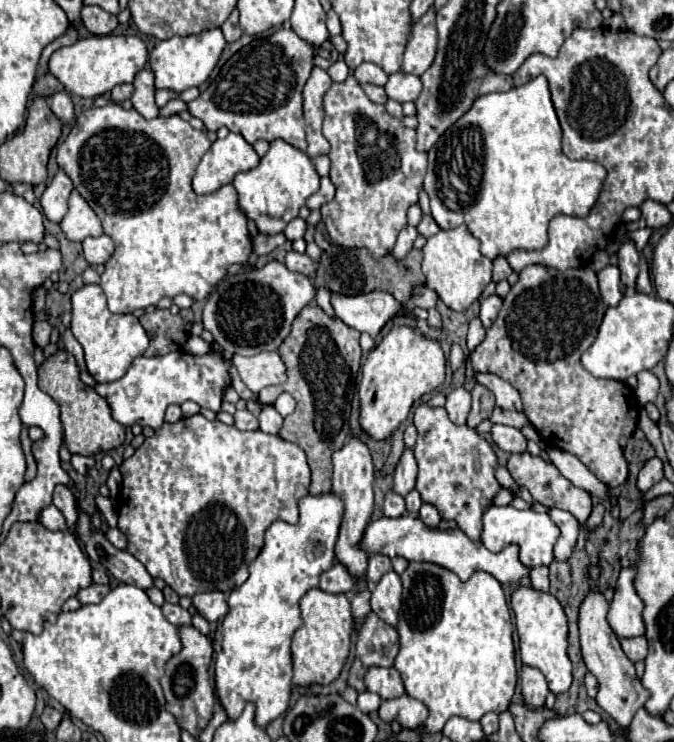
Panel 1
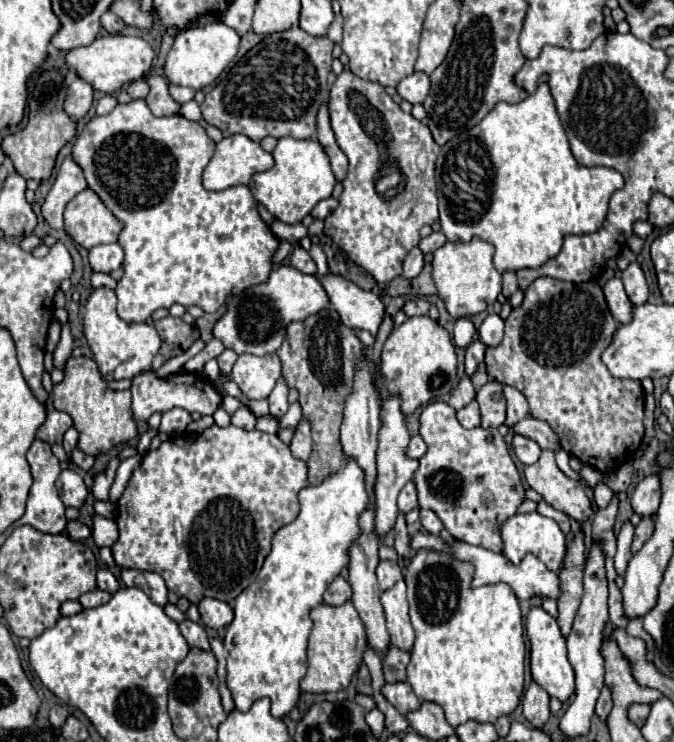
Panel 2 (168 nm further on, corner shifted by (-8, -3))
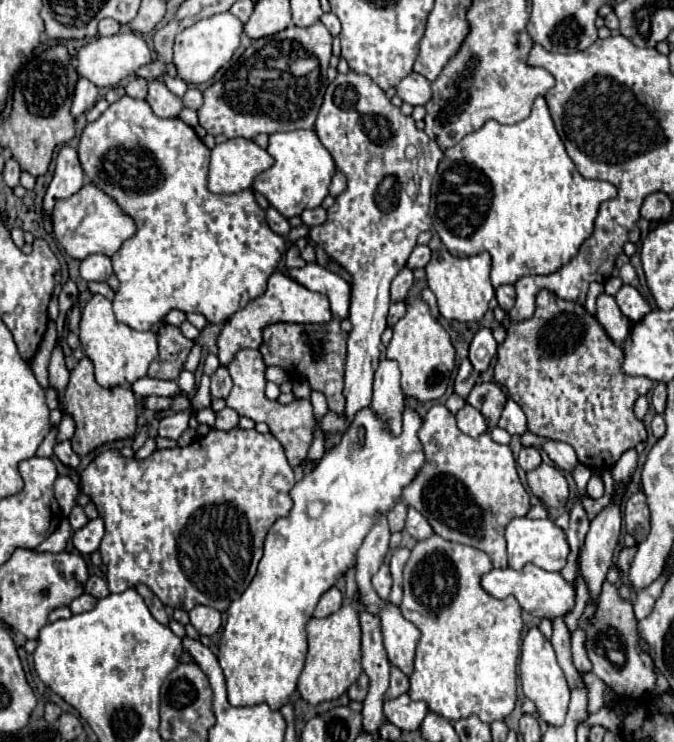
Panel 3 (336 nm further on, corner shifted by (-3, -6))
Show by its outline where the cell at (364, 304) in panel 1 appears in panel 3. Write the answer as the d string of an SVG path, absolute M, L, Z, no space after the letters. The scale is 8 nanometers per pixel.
M307 263L303 269L287 271L295 281L305 285L311 291L323 293L331 301L331 313L339 319L349 317L349 303L351 303L351 285L341 279L339 275L323 269L317 263Z

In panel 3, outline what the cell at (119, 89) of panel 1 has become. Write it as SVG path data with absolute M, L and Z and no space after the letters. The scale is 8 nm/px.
M131 79L129 83L127 83L127 87L125 87L125 91L127 91L127 95L129 97L133 97L133 99L145 99L145 95L147 95L147 81L145 79Z

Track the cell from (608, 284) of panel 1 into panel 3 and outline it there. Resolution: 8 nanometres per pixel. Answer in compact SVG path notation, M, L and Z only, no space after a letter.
M601 293L597 297L595 317L599 319L599 323L603 323L603 329L607 331L607 335L611 335L611 339L615 339L615 343L623 345L623 339L627 339L627 335L631 331L631 321L621 313L613 295Z

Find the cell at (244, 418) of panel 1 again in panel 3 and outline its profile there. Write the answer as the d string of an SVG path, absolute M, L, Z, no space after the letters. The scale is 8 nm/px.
M225 407L223 411L217 413L217 421L215 421L215 427L217 427L217 429L229 431L229 429L233 429L233 427L237 427L237 425L239 425L239 415L237 415L231 407Z

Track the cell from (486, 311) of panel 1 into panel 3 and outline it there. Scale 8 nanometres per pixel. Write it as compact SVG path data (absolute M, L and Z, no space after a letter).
M487 327L479 329L469 347L469 361L475 367L475 371L483 373L489 367L495 353L497 353L497 341L493 337L493 331Z

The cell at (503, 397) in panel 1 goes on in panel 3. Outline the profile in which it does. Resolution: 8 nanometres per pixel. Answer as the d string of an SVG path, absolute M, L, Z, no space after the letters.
M507 399L505 409L501 413L501 419L499 419L499 427L509 431L511 435L521 435L523 431L527 431L525 413L523 413L523 409L513 399Z

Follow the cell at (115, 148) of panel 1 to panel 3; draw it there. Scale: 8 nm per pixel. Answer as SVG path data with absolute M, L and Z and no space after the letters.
M121 97L117 103L111 103L107 107L107 111L93 123L87 123L87 127L83 129L81 133L81 139L79 139L79 161L81 161L81 167L85 171L85 175L89 177L89 181L101 189L105 195L109 195L125 215L129 215L133 221L135 221L135 235L129 237L121 249L111 255L111 261L113 261L113 271L117 275L117 279L121 281L121 287L117 289L115 293L115 299L113 299L113 311L117 315L117 319L137 331L149 331L151 325L155 325L163 315L167 315L171 309L179 309L183 313L189 313L189 311L195 311L195 313L201 313L209 323L225 323L235 311L243 309L251 299L259 297L265 287L267 287L267 279L269 275L277 269L283 253L285 253L285 239L277 233L271 231L271 227L267 225L265 221L265 211L257 205L255 201L255 195L251 189L243 189L239 193L233 193L233 195L215 195L207 189L207 167L209 167L209 149L203 145L203 141L197 137L197 133L185 125L179 117L173 117L173 119L161 119L157 117L149 103L147 101L141 101L141 99L133 99L133 97Z

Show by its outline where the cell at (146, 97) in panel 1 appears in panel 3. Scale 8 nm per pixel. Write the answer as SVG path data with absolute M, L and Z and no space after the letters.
M161 79L149 81L149 93L147 93L147 103L151 105L153 113L157 117L177 117L179 111L183 109L183 103L179 97L175 97Z

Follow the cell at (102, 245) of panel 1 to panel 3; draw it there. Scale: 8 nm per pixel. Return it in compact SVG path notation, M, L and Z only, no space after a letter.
M89 255L81 261L81 277L85 281L107 281L113 273L111 259L107 255Z

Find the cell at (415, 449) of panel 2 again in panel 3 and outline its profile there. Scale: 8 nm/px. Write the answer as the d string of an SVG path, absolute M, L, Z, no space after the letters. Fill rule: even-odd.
M363 409L355 415L355 421L343 431L343 437L341 437L341 443L335 445L329 453L323 455L323 459L317 463L317 467L305 475L301 481L295 483L295 487L289 491L291 493L291 499L293 499L293 509L291 509L291 515L285 517L285 519L277 519L273 523L273 527L269 529L267 533L267 539L265 539L265 553L263 553L263 559L259 561L259 567L257 567L257 575L253 577L251 585L245 589L245 593L233 601L227 609L227 621L225 621L225 627L223 627L223 632L221 633L221 640L219 641L219 654L218 660L225 673L225 679L227 679L227 697L229 697L229 703L231 705L257 705L257 703L267 703L271 707L271 711L279 711L283 705L287 705L291 701L291 697L295 695L297 691L297 679L299 679L299 673L303 669L303 663L305 663L305 655L307 655L307 635L305 635L305 623L307 619L311 619L313 615L313 609L319 601L319 597L335 585L337 577L343 575L349 567L355 565L355 555L357 555L357 549L363 541L363 537L367 535L367 531L371 529L371 525L375 523L375 515L377 511L389 511L395 503L395 499L401 499L401 491L407 483L411 483L411 479L417 475L417 471L421 469L421 465L425 463L425 455L423 455L423 447L421 447L421 441L419 441L419 431L421 427L421 419L417 413L413 413L411 409L405 409L403 411L403 433L399 437L393 437L389 435L385 429L377 429L377 417L371 409ZM359 425L365 427L365 445L363 449L359 449L359 439L357 439L357 429Z

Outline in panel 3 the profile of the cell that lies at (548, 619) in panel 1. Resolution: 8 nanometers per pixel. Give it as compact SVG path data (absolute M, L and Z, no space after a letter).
M531 627L529 633L523 637L523 647L521 647L521 663L519 663L519 673L521 673L521 687L527 699L531 699L537 705L537 713L543 721L549 725L561 725L567 713L569 705L569 685L567 679L557 663L555 651L551 641L537 629Z

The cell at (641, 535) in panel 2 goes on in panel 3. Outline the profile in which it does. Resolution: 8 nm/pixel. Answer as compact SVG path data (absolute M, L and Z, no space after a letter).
M637 547L621 549L619 559L617 559L617 567L623 571L623 573L621 573L621 581L623 581L623 583L627 583L627 585L629 585L629 581L625 581L625 579L627 579L627 567L631 565L631 559L635 557L635 551L637 551Z

